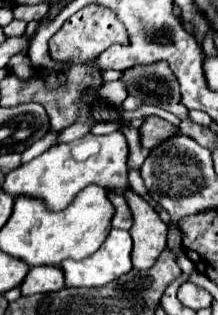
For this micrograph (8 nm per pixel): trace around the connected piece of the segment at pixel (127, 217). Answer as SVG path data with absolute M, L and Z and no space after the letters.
M108 194L108 200L114 204L116 208L116 214L112 216L112 228L122 228L122 230L128 230L132 226L132 214L130 214L130 208L126 204L126 200L118 194Z

